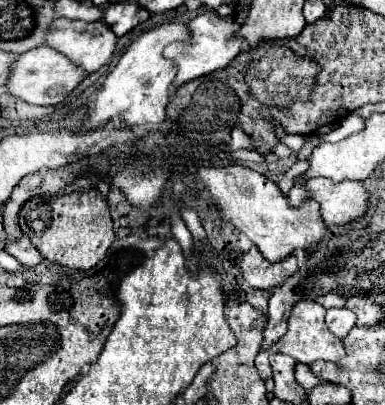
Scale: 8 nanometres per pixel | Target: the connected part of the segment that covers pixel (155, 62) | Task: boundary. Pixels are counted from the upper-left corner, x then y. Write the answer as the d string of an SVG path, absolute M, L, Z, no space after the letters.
M168 22L158 28L144 32L138 40L130 44L130 48L122 54L120 62L114 70L106 76L96 100L88 108L88 118L84 120L86 130L94 130L104 126L108 120L114 124L128 124L128 126L142 126L142 124L162 124L164 122L164 108L169 102L169 90L176 76L176 64L162 56L162 50L172 42L186 42L190 40L188 24L184 22Z

